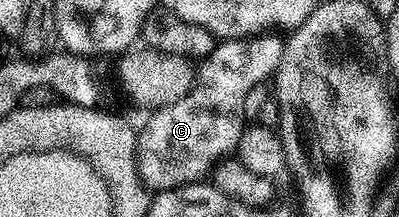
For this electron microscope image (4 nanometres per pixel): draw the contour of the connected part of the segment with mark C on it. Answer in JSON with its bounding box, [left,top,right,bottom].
[138,31,284,191]

